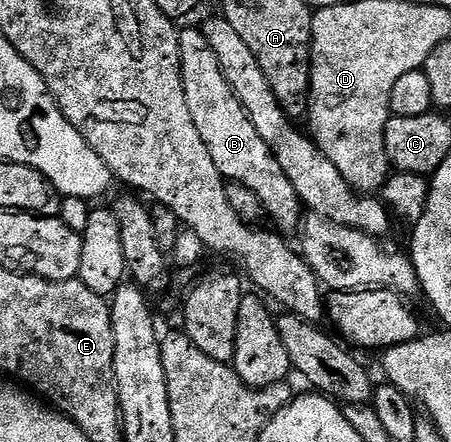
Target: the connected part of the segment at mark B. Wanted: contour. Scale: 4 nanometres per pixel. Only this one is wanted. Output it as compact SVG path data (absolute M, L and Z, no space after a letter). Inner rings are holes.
M184 27L179 33L179 49L185 103L189 106L189 114L193 114L193 126L197 126L201 142L205 142L205 150L209 150L213 158L213 166L217 166L224 181L243 184L253 190L253 194L261 198L264 213L269 220L271 216L272 222L276 224L272 225L280 233L294 233L300 227L304 206L297 190L293 190L293 182L285 178L281 162L273 158L269 146L261 134L257 134L253 122L249 122L249 114L245 114L237 94L233 94L221 70L221 62L217 62L217 54L213 54L213 46L209 46L205 34L198 27Z

